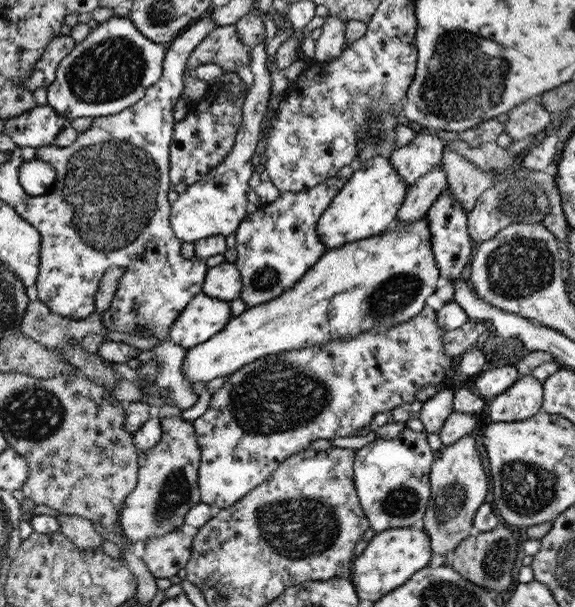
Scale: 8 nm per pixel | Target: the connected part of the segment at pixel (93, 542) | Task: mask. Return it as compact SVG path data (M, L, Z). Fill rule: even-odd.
M61 513L56 515L60 522L61 535L84 551L100 551L104 539L96 532L94 523L79 515Z

